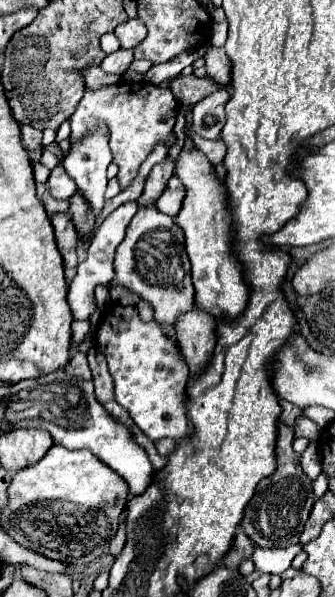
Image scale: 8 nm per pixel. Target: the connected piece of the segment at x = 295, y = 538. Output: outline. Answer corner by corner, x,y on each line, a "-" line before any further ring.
280,423
278,431
278,443
276,443
276,459
278,459
278,469
274,475
262,479
256,487
256,495
250,499
248,507
244,509
244,519
242,519
242,529
244,533
258,545
258,547
268,547
268,549
282,549
296,545
300,541
302,527
310,515
310,509
316,501
316,495
312,491
312,481
304,473
300,455
292,449
292,429

